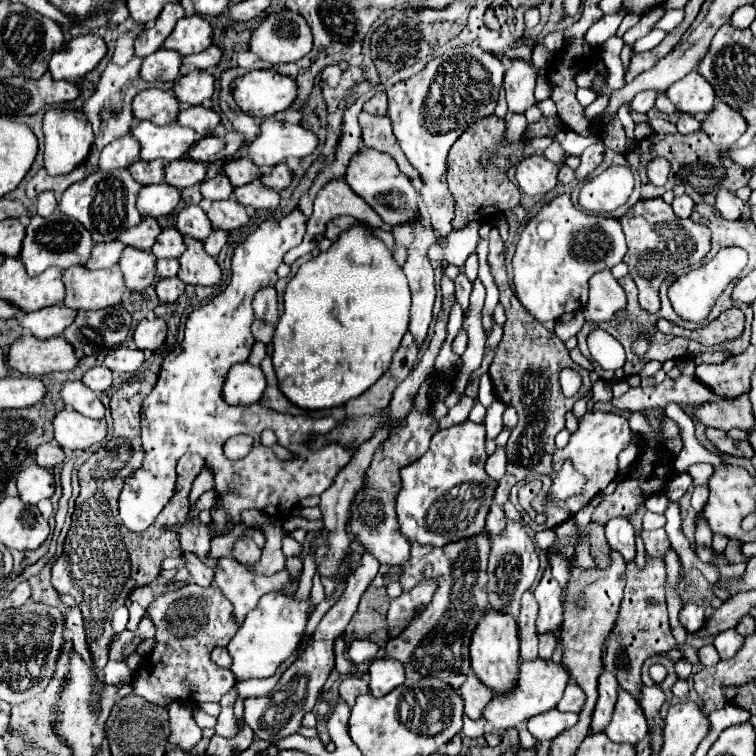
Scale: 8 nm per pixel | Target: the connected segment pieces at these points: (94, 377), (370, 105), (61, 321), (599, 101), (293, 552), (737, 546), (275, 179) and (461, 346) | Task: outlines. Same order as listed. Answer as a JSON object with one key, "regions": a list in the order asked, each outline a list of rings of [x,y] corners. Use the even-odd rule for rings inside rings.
{"regions":[[[[95,366],[95,368],[91,368],[91,370],[87,370],[83,374],[81,382],[87,388],[91,388],[93,392],[101,394],[101,392],[105,392],[111,386],[111,370],[107,370],[105,366]]],[[[377,92],[371,100],[367,100],[363,110],[369,112],[369,114],[381,114],[381,116],[387,114],[387,96],[385,96],[385,92]]],[[[49,306],[35,312],[29,312],[23,316],[21,326],[27,328],[35,338],[47,340],[53,336],[61,336],[61,332],[73,322],[73,316],[77,312],[69,312],[69,308],[61,306]]],[[[606,83],[603,87],[602,93],[603,94],[600,95],[593,103],[585,107],[584,114],[590,120],[602,114],[605,111],[605,108],[607,107],[611,90],[607,87]]],[[[287,536],[282,542],[282,551],[286,557],[297,556],[301,551],[301,544]]],[[[729,540],[727,548],[725,548],[725,556],[729,562],[737,562],[737,560],[747,560],[747,556],[741,552],[741,542],[739,540]]],[[[277,164],[277,166],[269,168],[269,170],[263,170],[263,174],[261,174],[259,180],[261,180],[265,186],[273,188],[273,190],[283,190],[283,188],[287,188],[287,186],[291,184],[293,176],[291,176],[291,170],[289,170],[287,166]]],[[[461,328],[461,330],[457,332],[457,336],[455,336],[455,340],[451,342],[451,350],[461,356],[461,354],[465,352],[465,348],[467,348],[467,332]]]]}

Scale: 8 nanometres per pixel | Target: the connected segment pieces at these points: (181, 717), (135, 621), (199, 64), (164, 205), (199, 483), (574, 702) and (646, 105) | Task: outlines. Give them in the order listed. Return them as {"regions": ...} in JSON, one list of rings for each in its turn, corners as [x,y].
{"regions":[[[[173,702],[169,706],[169,728],[171,734],[168,741],[174,749],[193,750],[203,736],[202,729],[191,716],[191,706],[187,702]]],[[[129,604],[129,622],[127,622],[127,630],[137,630],[141,618],[143,618],[145,610],[139,604]]],[[[211,44],[205,52],[199,52],[199,54],[193,54],[193,56],[185,56],[183,64],[191,64],[191,66],[195,66],[199,70],[213,70],[217,66],[219,58],[221,58],[221,50],[215,44]]],[[[157,184],[157,186],[143,186],[139,190],[137,196],[137,210],[143,218],[153,216],[167,216],[175,210],[175,206],[179,204],[181,194],[177,188],[169,186],[169,184]]],[[[203,467],[201,470],[201,474],[197,476],[193,482],[193,486],[191,488],[191,494],[189,494],[189,504],[193,506],[197,500],[199,500],[199,496],[203,494],[203,492],[207,492],[207,490],[211,490],[214,486],[214,475],[210,468]]],[[[569,680],[563,698],[557,702],[557,708],[561,712],[579,712],[581,704],[585,704],[585,694],[581,692],[581,688],[577,688],[577,684]]],[[[645,90],[645,92],[637,94],[637,96],[633,98],[633,102],[631,102],[633,110],[635,110],[635,112],[641,112],[641,114],[645,114],[647,110],[651,110],[651,108],[655,106],[657,94],[659,94],[659,90]]]]}

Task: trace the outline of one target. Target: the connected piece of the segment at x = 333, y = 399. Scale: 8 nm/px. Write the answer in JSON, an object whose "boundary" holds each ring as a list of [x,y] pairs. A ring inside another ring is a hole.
{"boundary":[[[353,224],[349,230],[339,234],[337,242],[333,242],[327,252],[321,252],[319,256],[315,256],[315,258],[307,260],[305,264],[301,264],[297,274],[287,284],[285,308],[283,308],[281,322],[277,324],[277,330],[275,330],[275,336],[273,336],[273,356],[271,356],[279,390],[285,394],[285,398],[291,404],[295,404],[301,410],[325,410],[325,408],[333,408],[335,404],[345,404],[351,398],[357,398],[361,392],[371,388],[377,382],[377,376],[381,376],[381,372],[385,372],[385,368],[389,366],[389,360],[393,358],[393,352],[399,348],[401,338],[407,332],[409,310],[411,310],[409,284],[407,284],[407,278],[405,278],[401,266],[393,260],[391,250],[379,238],[375,238],[373,232],[365,224]]]}

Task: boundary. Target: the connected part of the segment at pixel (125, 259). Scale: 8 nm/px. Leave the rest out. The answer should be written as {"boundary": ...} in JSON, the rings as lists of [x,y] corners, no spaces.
{"boundary":[[[125,248],[119,260],[119,268],[125,278],[125,286],[131,292],[145,290],[155,280],[155,256],[137,248]]]}

